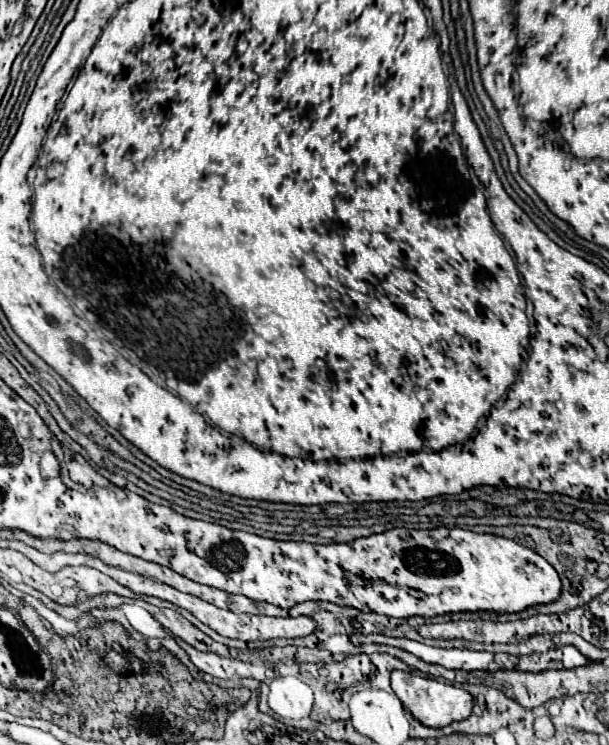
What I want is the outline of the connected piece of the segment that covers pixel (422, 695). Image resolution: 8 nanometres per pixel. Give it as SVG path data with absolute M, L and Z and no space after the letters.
M394 670L392 672L392 690L400 698L402 706L406 710L410 710L410 714L422 726L428 726L428 728L444 728L450 722L468 718L468 714L472 710L472 702L474 702L472 696L466 690L462 690L462 688L456 688L452 684L446 684L446 682L440 682L436 678L414 676L414 674L402 672L402 670Z

